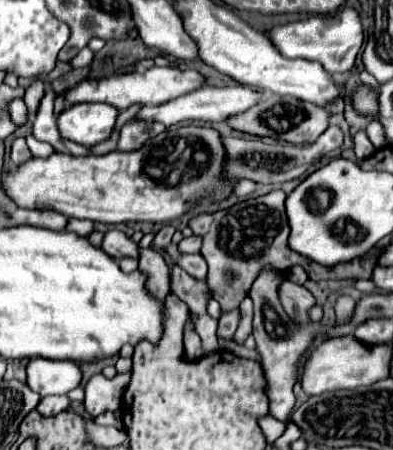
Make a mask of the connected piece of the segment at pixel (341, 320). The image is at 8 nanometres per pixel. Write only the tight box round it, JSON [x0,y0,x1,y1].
[335,295,357,325]

